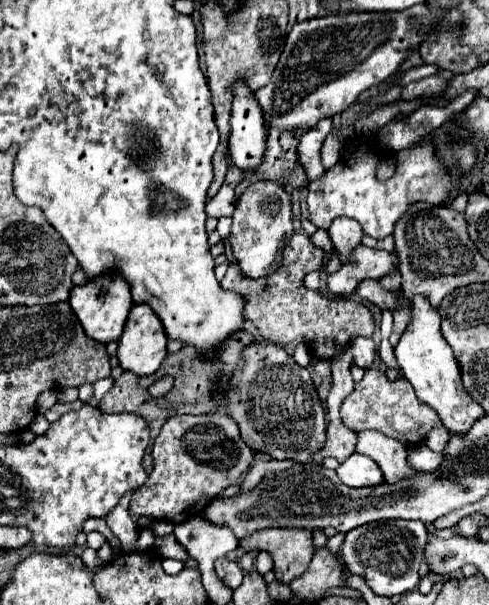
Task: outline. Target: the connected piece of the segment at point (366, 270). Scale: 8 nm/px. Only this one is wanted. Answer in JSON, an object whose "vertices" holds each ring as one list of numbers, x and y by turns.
{"vertices":[[357,245,347,263,333,275,329,275,329,291,335,295,353,293,357,283,363,279,381,279,393,273,399,267,397,253,369,249,365,245]]}

